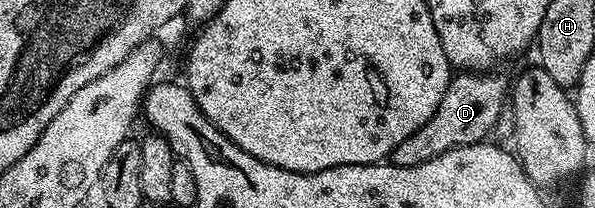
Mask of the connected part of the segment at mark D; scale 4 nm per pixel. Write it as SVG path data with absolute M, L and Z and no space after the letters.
M458 72L452 76L437 112L417 133L410 134L391 151L390 162L397 167L411 168L413 165L424 164L451 148L482 142L488 136L486 133L493 131L498 124L503 113L503 103L506 104L509 93L509 81L507 83L503 76L495 74L499 73Z

